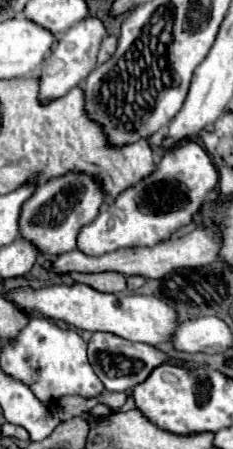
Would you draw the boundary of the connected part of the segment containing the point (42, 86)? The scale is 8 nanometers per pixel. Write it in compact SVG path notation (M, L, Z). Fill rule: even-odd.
M87 17L67 29L59 37L59 45L49 53L49 57L43 61L41 67L41 83L39 83L39 101L41 105L49 105L49 101L55 101L57 97L65 97L69 89L81 85L85 77L95 69L97 65L97 51L101 45L101 39L105 37L105 27L99 19Z

